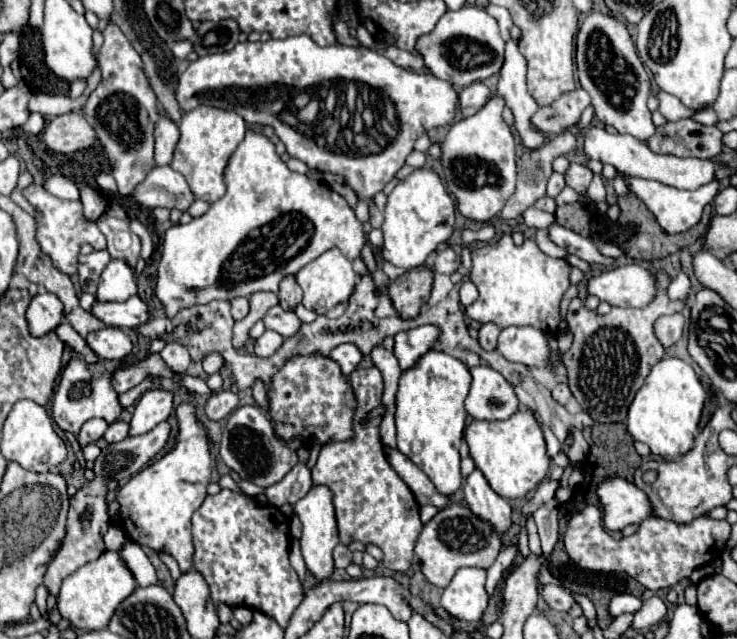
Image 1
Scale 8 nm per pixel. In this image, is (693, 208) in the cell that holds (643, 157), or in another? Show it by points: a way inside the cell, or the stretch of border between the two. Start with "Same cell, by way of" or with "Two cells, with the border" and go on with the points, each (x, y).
Two cells, with the border (624, 176), (654, 180), (673, 188), (685, 190), (696, 190), (715, 179)

